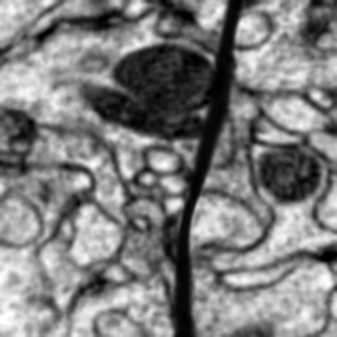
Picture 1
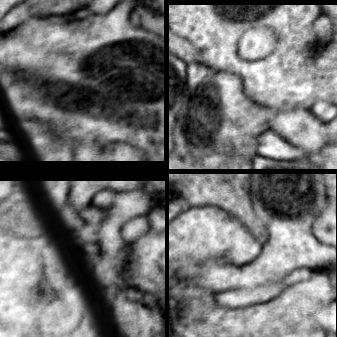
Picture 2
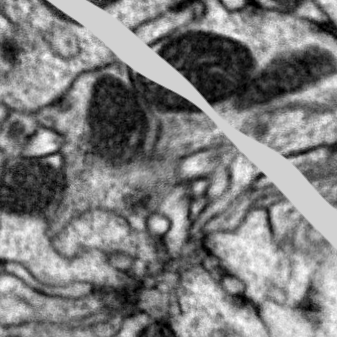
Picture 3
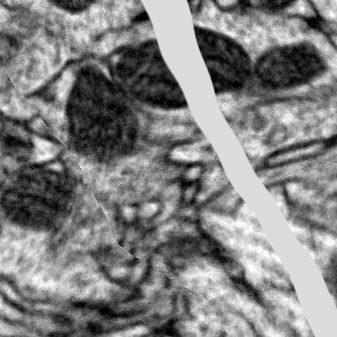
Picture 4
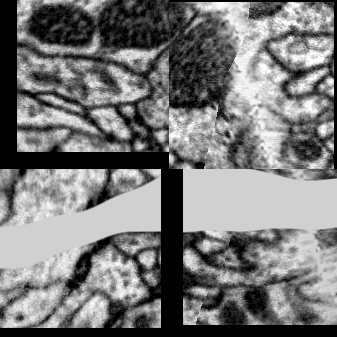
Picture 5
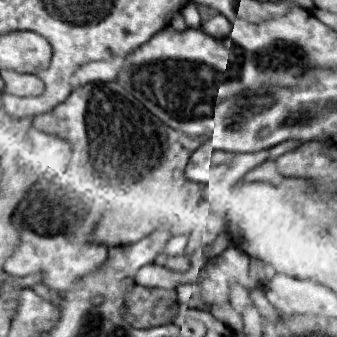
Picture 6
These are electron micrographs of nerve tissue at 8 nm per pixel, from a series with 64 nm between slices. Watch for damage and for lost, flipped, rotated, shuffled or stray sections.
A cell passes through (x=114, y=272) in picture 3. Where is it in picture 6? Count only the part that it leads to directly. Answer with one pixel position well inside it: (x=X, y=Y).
(x=56, y=219)

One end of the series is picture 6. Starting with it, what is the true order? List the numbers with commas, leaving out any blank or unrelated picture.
6, 5, 4, 3, 2, 1

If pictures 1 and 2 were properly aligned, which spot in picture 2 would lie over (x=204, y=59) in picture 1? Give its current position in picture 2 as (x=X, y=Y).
(x=173, y=65)

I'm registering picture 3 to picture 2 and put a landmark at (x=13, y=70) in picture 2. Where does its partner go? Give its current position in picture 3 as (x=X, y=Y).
(x=309, y=62)

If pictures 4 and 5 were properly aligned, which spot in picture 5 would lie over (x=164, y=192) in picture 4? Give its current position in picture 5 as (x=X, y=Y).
(x=155, y=122)

